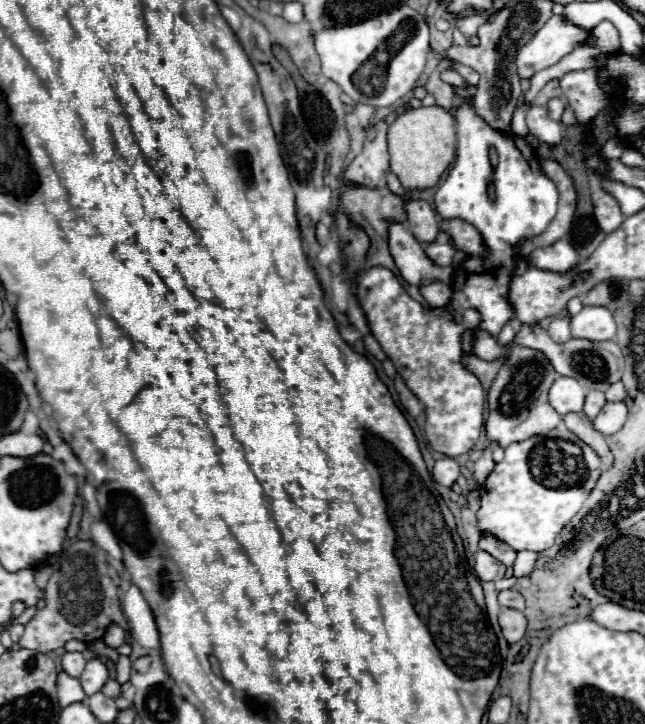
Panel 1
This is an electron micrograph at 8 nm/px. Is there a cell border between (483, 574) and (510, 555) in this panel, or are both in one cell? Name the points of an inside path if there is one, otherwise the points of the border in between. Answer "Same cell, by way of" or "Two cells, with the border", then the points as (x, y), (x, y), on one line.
Two cells, with the border (486, 552), (488, 552), (488, 554), (491, 554), (494, 558), (496, 558), (496, 560), (498, 560), (501, 566)

